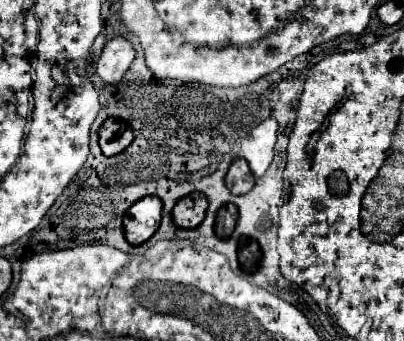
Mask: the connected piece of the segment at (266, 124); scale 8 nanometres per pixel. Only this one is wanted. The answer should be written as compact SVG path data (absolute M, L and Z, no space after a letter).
M264 119L258 123L248 137L242 141L242 157L248 161L254 177L264 175L264 171L270 167L274 157L274 145L276 145L276 133L278 123L276 119Z

